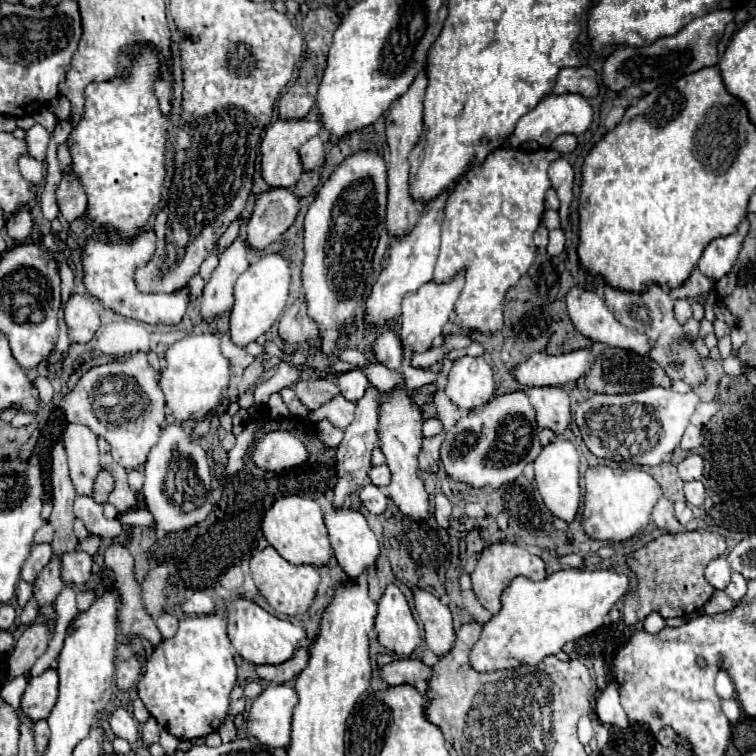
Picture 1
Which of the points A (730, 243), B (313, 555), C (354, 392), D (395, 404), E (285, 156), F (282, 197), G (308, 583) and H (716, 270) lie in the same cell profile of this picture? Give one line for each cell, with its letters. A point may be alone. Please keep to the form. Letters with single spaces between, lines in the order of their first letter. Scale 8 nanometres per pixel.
A H
B
C
D
E
F
G

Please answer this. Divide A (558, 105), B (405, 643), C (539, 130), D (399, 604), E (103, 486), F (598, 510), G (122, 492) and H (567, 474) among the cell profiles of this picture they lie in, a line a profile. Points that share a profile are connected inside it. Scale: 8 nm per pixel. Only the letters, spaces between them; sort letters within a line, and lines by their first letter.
A C
B D
E
F
G
H

